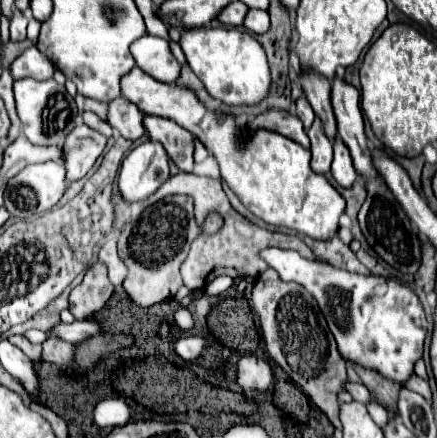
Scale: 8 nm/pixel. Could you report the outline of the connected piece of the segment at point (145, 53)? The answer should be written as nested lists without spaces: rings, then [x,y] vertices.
[[[145,34],[131,44],[131,54],[137,66],[155,80],[165,84],[175,84],[175,80],[179,78],[181,66],[171,54],[169,42],[165,38]]]

